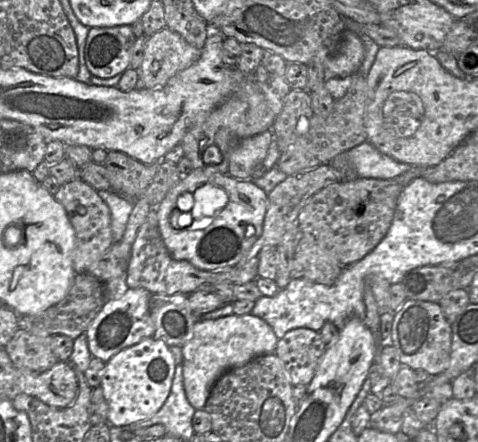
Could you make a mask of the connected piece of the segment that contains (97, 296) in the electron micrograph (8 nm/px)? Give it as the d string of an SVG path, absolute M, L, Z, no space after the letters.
M89 273L76 274L74 283L63 300L40 314L19 316L18 328L40 336L66 335L76 339L86 333L107 298L103 281Z

